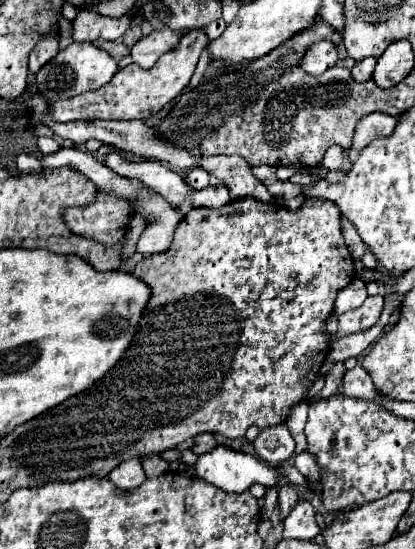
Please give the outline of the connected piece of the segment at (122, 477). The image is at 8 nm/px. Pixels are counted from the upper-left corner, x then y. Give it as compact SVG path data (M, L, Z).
M130 458L126 462L120 462L110 474L108 478L120 486L122 490L132 490L132 488L138 488L144 480L146 480L146 474L142 470L142 464L140 464L140 458Z

